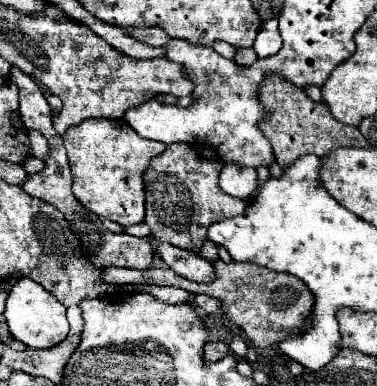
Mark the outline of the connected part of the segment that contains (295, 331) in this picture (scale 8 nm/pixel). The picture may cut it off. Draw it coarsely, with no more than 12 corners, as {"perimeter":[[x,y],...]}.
{"perimeter":[[215,262],[215,282],[171,268],[107,268],[111,284],[177,286],[221,300],[257,348],[301,334],[315,298],[299,278]]}

